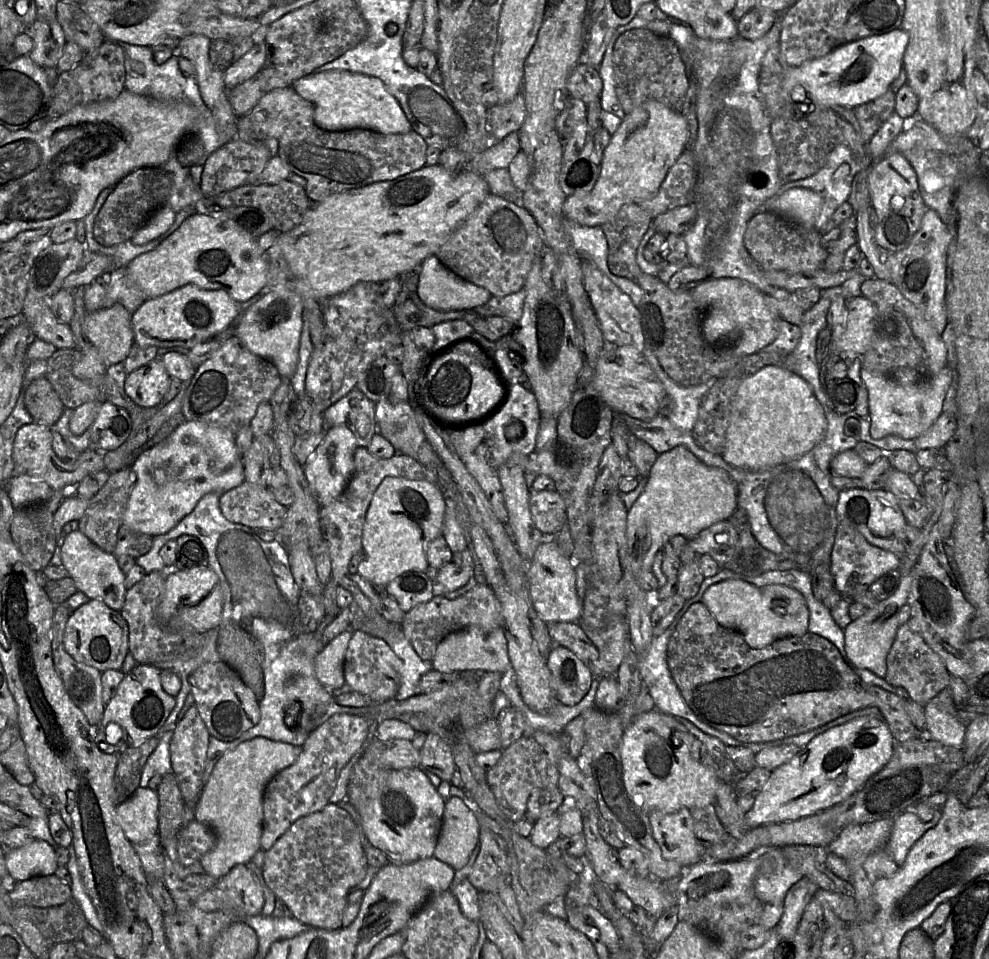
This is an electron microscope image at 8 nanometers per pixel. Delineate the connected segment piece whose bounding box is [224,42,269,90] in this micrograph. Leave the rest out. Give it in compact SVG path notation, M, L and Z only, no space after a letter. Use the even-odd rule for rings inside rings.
M266 42L255 44L245 55L233 61L224 72L224 81L227 89L251 79L266 64L269 57L269 47Z

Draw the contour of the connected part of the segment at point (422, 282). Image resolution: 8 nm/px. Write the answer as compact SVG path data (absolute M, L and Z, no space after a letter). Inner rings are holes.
M435 255L419 267L417 292L422 302L440 311L469 311L487 303L492 294L448 269Z

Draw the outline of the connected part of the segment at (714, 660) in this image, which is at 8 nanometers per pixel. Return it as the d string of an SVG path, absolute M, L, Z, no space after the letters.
M701 602L690 606L671 635L667 665L683 699L695 716L708 726L745 743L764 743L797 736L859 709L876 707L896 743L918 736L903 700L887 690L865 683L829 640L810 632L778 639L762 649L751 648L743 635L716 622Z

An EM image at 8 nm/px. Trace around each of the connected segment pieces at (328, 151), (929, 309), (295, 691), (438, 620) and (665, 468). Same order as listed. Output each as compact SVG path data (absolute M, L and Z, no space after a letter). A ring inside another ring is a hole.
M292 86L267 92L245 116L249 117L256 134L261 134L263 140L278 140L278 156L291 171L307 181L305 190L312 203L320 203L333 194L347 190L394 180L426 165L428 145L414 130L406 134L381 134L367 129L338 132L323 130L314 121L313 104L301 97Z
M927 209L920 228L914 234L909 244L894 253L894 267L892 282L903 296L913 303L924 318L941 336L948 324L946 310L946 260L947 249L951 241L951 234L946 223L933 209Z
M209 492L204 495L190 514L167 533L154 536L151 549L135 559L146 573L152 571L168 573L172 568L166 567L160 557L160 550L165 543L184 534L198 537L207 550L209 566L220 580L223 594L221 624L239 624L263 646L264 696L259 701L259 722L229 742L209 737L203 773L204 784L207 783L219 759L242 742L263 737L302 747L309 734L321 725L316 726L316 720L322 718L326 712L322 704L336 701L339 695L351 690L345 683L341 688L329 691L315 676L314 659L326 644L316 638L314 632L302 631L298 605L300 589L294 581L287 550L278 539L263 541L252 528L225 518L219 506L222 493ZM293 703L300 703L299 717L295 726L287 726L285 723L287 709Z
M476 584L456 599L433 596L428 602L416 605L405 613L400 626L420 659L432 662L437 646L447 635L469 626L478 626L485 633L502 627L502 607L488 585Z
M677 446L658 455L641 495L628 510L626 552L623 558L624 595L627 600L627 624L632 651L640 658L647 652L652 635L652 599L639 584L639 576L652 573L656 554L673 536L696 537L706 528L728 520L737 506L737 487L728 473L710 467L685 446Z

